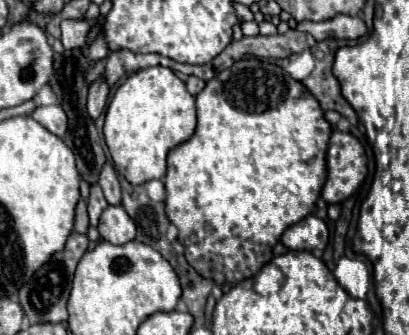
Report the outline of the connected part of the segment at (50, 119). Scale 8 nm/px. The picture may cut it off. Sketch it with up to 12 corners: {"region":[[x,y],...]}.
{"region":[[38,106],[32,118],[56,136],[68,130],[62,106]]}

